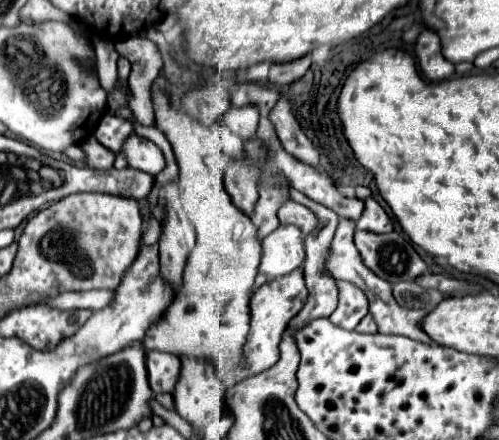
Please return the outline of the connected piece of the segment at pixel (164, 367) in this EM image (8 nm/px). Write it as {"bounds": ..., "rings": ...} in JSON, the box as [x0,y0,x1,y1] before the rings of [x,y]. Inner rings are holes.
{"bounds":[145,350,181,394],"rings":[[[145,350],[145,364],[149,386],[155,394],[159,392],[173,392],[175,382],[179,378],[181,360],[175,354],[159,352],[159,350]]]}

